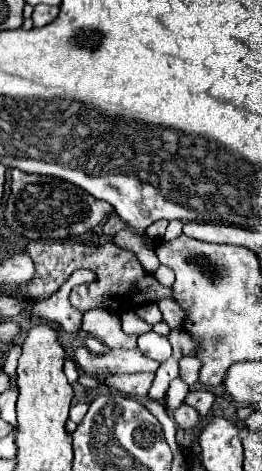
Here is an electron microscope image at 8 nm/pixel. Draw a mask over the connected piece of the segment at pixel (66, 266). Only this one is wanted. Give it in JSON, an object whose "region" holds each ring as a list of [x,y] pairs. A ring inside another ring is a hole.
{"region":[[[32,240],[24,246],[24,252],[34,260],[34,266],[36,266],[34,278],[24,288],[26,298],[32,302],[44,300],[50,294],[54,294],[56,286],[60,286],[66,280],[62,276],[70,276],[70,272],[74,272],[78,268],[94,270],[98,276],[98,282],[86,284],[86,286],[76,286],[70,292],[70,304],[74,304],[74,308],[80,312],[86,312],[92,308],[104,308],[114,314],[122,314],[126,310],[144,306],[148,302],[172,298],[172,288],[162,286],[154,276],[150,276],[142,268],[136,254],[118,248],[114,242],[108,242],[104,246],[86,246],[86,244],[78,244],[78,242],[54,242],[52,244],[52,242],[42,242],[42,240]]]}

